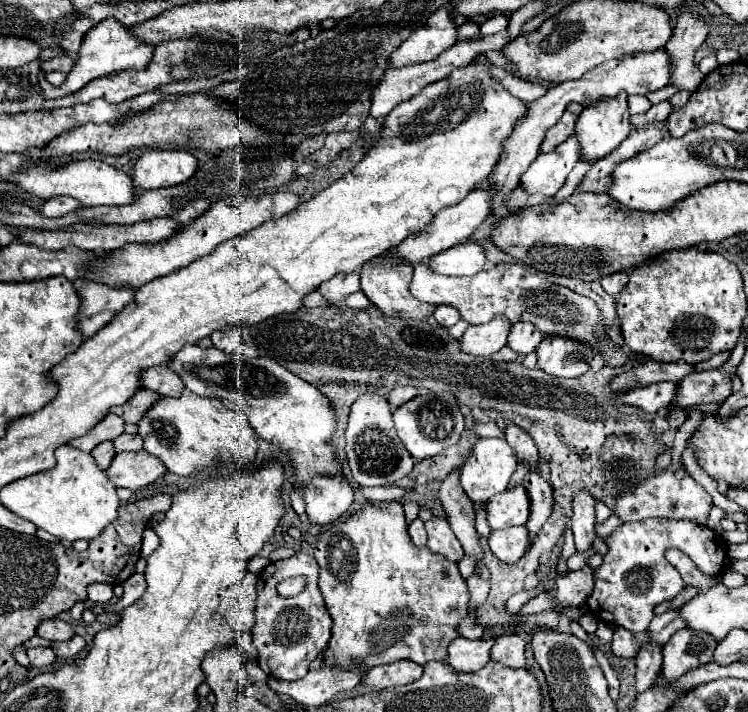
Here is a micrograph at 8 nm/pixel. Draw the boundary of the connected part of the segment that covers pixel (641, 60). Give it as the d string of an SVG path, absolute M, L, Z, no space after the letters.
M660 48L660 50L654 50L654 52L634 52L634 54L626 56L626 58L604 62L598 68L594 68L592 72L586 72L578 80L562 82L562 84L550 88L546 92L546 96L534 100L528 106L528 116L524 116L516 124L512 136L508 138L508 142L504 146L500 162L494 168L494 178L490 180L492 182L490 188L494 192L494 198L492 198L492 216L500 218L498 214L502 212L500 208L504 206L504 200L506 200L508 192L512 188L516 188L516 184L520 182L522 172L526 172L526 168L538 156L540 144L542 144L542 140L546 136L546 130L562 118L562 112L566 110L566 106L570 102L578 102L582 106L590 106L590 104L594 104L600 98L614 98L620 90L626 90L628 94L646 96L648 92L654 92L654 90L660 90L660 88L668 86L670 84L670 72L672 72L672 68L670 68L670 54L666 52L666 48Z

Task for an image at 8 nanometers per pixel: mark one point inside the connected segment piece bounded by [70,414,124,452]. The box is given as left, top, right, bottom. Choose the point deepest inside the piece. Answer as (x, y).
(113, 426)

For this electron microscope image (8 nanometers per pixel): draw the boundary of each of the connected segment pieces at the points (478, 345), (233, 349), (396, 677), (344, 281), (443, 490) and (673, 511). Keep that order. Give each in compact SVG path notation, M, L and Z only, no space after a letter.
M496 316L486 324L470 325L460 340L460 348L462 352L474 356L492 356L502 346L506 346L510 328L512 324L506 320L506 316Z
M222 328L218 332L212 332L210 340L212 340L214 348L218 348L222 352L228 352L228 354L236 354L240 344L242 344L242 338L240 338L236 328Z
M398 660L394 664L382 664L378 668L372 668L362 684L374 686L374 688L390 688L390 686L404 686L410 682L416 682L422 678L424 668L420 664L412 664L412 660Z
M338 274L338 276L332 276L328 282L322 282L320 284L320 294L328 300L344 300L348 294L352 292L358 292L360 290L360 276L358 274Z
M456 470L442 482L438 498L448 514L454 534L462 542L464 552L474 554L480 562L482 548L478 544L478 536L476 536L476 528L474 528L474 508L472 508L470 498L466 496L466 492L462 490L462 486L458 482L458 474L460 472Z
M670 448L658 454L658 468L654 476L638 482L634 488L618 496L614 506L614 516L618 516L622 522L634 522L646 518L672 518L672 520L690 520L700 526L706 526L712 508L712 496L688 474L684 466L672 470L668 468L668 464L672 464Z

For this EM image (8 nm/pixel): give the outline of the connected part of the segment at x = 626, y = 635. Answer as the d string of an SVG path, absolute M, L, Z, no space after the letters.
M616 628L614 638L612 638L612 652L622 658L634 658L638 652L638 646L634 644L632 632L628 632L624 628Z

